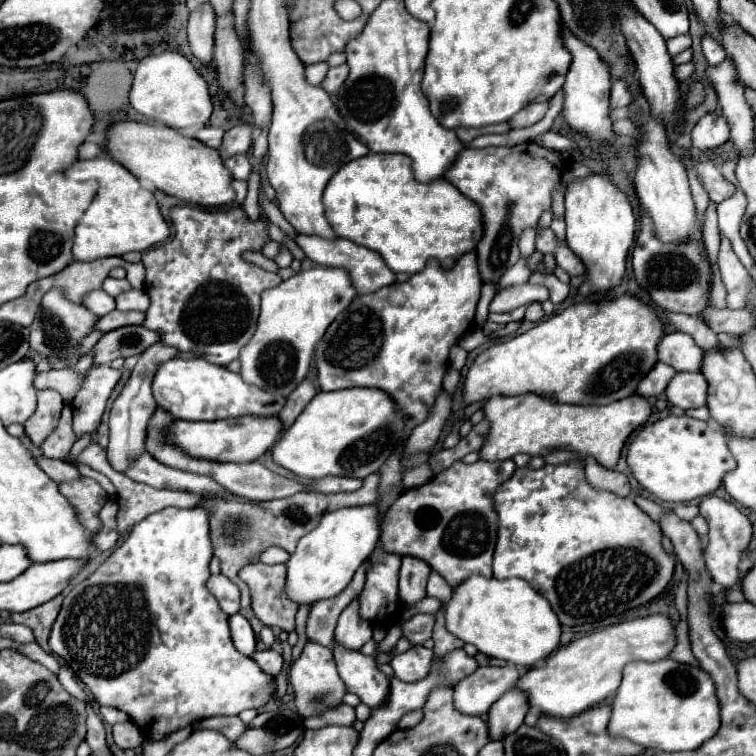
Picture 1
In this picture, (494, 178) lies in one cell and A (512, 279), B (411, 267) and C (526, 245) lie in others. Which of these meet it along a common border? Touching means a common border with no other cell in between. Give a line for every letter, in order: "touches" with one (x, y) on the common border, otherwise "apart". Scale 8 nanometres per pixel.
A: touches (508, 269)
B: touches (473, 203)
C: touches (518, 240)

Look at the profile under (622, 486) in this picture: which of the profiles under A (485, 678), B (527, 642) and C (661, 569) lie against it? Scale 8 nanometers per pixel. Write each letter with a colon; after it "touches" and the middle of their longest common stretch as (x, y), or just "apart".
A: apart
B: apart
C: touches (600, 489)

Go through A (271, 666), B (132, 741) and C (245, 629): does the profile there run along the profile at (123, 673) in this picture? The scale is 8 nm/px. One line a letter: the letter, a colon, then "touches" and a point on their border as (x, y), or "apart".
A: touches (261, 668)
B: touches (139, 728)
C: touches (233, 642)

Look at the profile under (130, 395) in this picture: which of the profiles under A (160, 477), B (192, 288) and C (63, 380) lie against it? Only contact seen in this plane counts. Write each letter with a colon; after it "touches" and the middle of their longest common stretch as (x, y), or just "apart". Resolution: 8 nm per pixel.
A: touches (132, 460)
B: touches (169, 345)
C: apart

